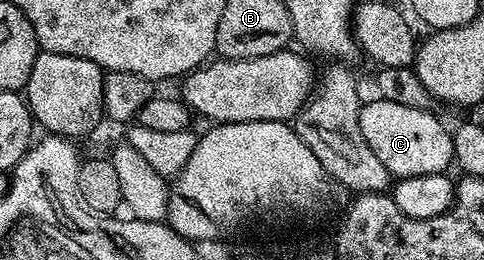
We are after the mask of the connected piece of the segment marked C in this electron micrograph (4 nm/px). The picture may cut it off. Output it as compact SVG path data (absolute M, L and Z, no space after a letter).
M382 101L373 109L372 106L363 104L358 110L360 131L364 131L364 139L372 151L376 151L376 159L388 167L391 178L401 179L415 177L416 175L432 175L433 173L446 173L449 165L454 161L454 138L451 130L442 126L442 121L436 114L430 113L429 108L417 109L404 107L404 103Z

